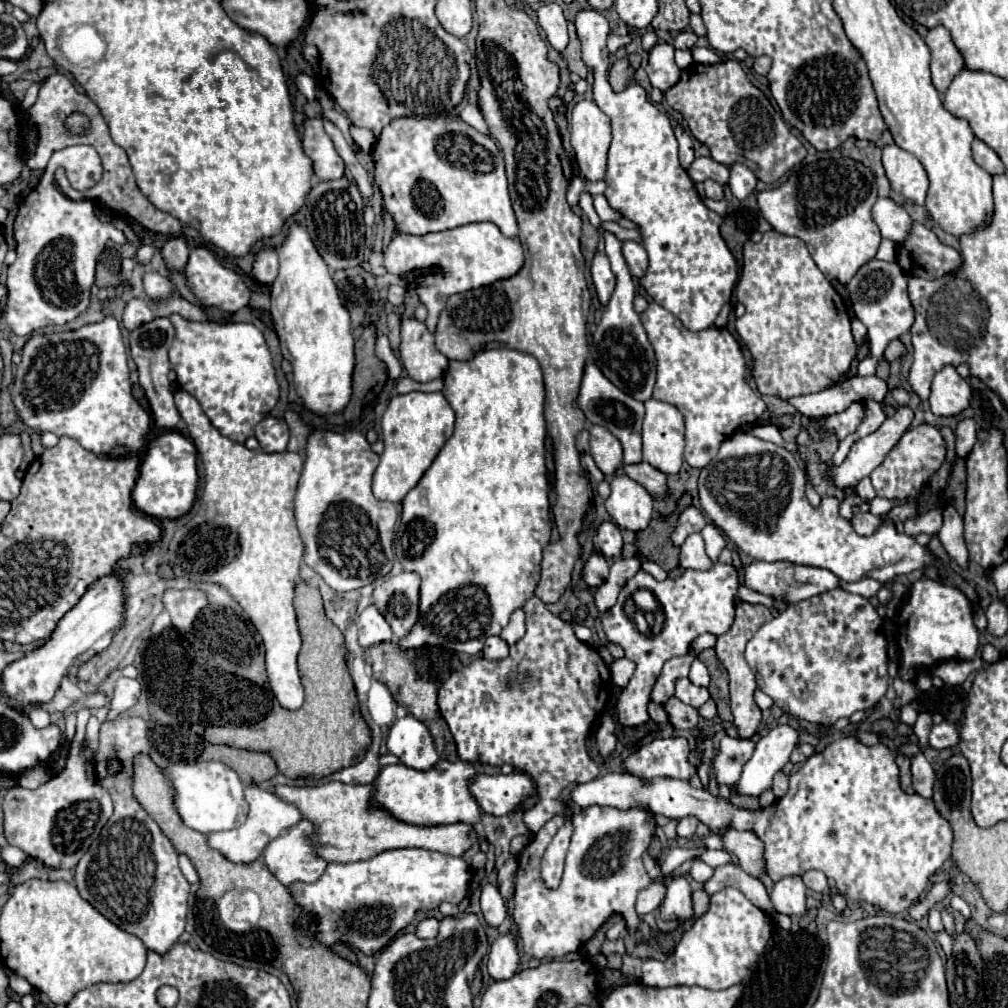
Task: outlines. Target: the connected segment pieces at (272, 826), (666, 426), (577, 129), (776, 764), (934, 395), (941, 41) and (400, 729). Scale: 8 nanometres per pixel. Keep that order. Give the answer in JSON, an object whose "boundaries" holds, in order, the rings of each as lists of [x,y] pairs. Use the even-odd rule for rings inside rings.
{"boundaries":[[[[256,785],[244,789],[244,799],[248,801],[250,811],[248,811],[246,821],[238,829],[208,833],[208,845],[214,851],[218,851],[220,855],[224,855],[232,863],[252,863],[252,861],[256,861],[260,857],[260,851],[264,851],[264,847],[272,839],[280,837],[288,827],[294,827],[302,819],[300,811],[296,811],[296,807],[292,807],[290,803],[284,803],[274,793],[264,791],[264,789],[256,787]]],[[[648,399],[644,405],[644,461],[666,475],[674,475],[684,461],[684,417],[676,407],[664,401]]],[[[582,99],[570,111],[570,145],[580,173],[588,181],[602,181],[606,173],[606,153],[610,143],[608,117],[596,103]]],[[[778,725],[768,735],[760,737],[754,755],[744,765],[736,791],[746,797],[760,797],[772,787],[772,779],[788,763],[790,753],[798,745],[798,731],[790,725]]],[[[944,367],[932,381],[928,402],[934,415],[954,417],[970,405],[970,395],[970,383],[964,381],[954,367]]],[[[944,27],[930,29],[924,41],[932,55],[932,59],[930,59],[932,83],[934,83],[936,91],[942,95],[948,89],[948,85],[952,83],[952,79],[962,71],[964,59]]],[[[412,715],[398,719],[390,727],[386,747],[392,755],[400,759],[402,765],[416,771],[428,771],[440,759],[428,727]]]]}

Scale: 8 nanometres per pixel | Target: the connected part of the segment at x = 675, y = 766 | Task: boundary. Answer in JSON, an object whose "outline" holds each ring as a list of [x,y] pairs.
{"outline":[[[684,737],[672,739],[654,739],[650,745],[634,751],[624,767],[628,773],[652,779],[656,775],[668,775],[676,779],[690,779],[696,769],[688,763],[688,741]]]}

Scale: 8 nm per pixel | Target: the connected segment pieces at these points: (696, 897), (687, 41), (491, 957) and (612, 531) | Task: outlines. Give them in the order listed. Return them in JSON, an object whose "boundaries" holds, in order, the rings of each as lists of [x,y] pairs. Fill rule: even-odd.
{"boundaries":[[[[702,889],[692,895],[692,901],[694,901],[694,917],[704,915],[708,911],[708,907],[710,907],[710,895],[706,891],[702,891]]],[[[682,31],[674,37],[674,49],[692,49],[696,45],[698,37],[692,33],[692,31]]],[[[508,933],[500,935],[488,953],[488,975],[494,981],[510,979],[518,969],[518,943],[516,937],[510,937]]],[[[606,521],[598,527],[594,535],[594,547],[608,559],[616,559],[622,555],[622,535],[620,529],[612,523]]]]}

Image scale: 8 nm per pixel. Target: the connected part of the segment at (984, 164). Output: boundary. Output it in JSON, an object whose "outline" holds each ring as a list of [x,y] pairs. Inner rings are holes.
{"outline":[[[974,139],[974,143],[972,143],[972,155],[974,155],[974,161],[982,169],[986,169],[990,175],[1002,175],[1004,173],[1004,165],[1002,165],[1000,157],[986,143],[982,143],[980,139]]]}

